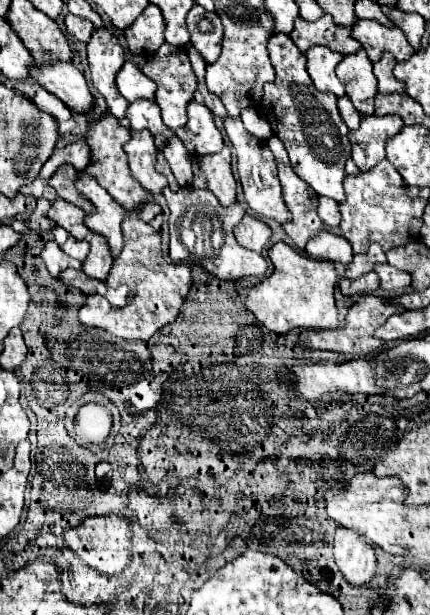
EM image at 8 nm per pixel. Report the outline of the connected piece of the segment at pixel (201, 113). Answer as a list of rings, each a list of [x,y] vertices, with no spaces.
[[[195,99],[187,103],[187,123],[181,129],[175,129],[175,135],[183,141],[187,151],[195,157],[217,153],[223,149],[223,137],[213,123],[211,111],[197,103]]]

